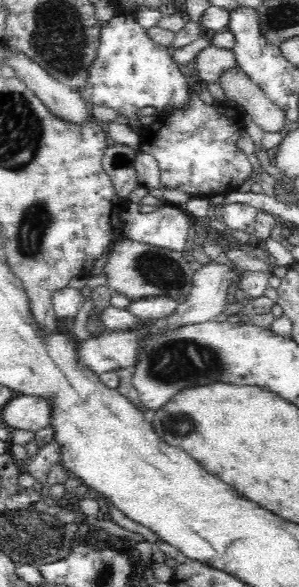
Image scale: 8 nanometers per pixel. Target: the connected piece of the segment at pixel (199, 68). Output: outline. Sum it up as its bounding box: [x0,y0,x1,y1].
[189,44,236,85]

